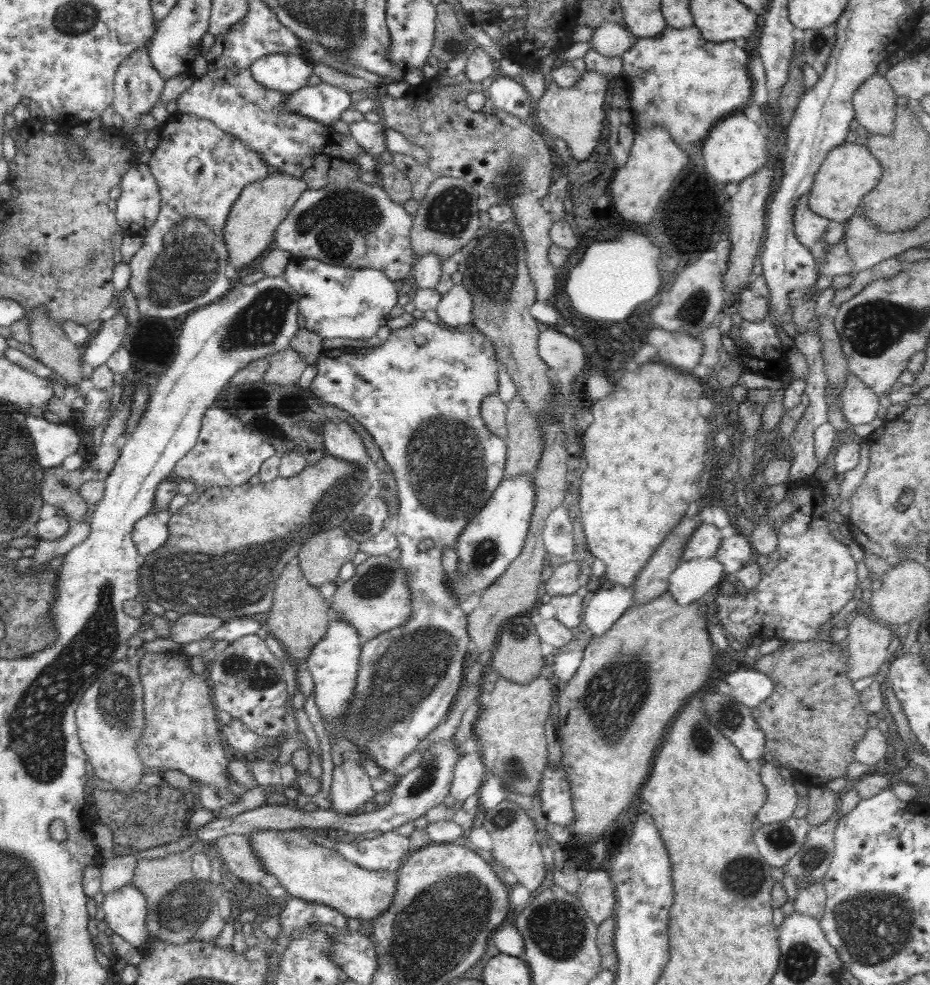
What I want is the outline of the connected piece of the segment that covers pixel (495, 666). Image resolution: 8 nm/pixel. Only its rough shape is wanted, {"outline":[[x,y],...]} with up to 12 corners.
{"outline":[[530,617],[500,624],[489,669],[518,684],[544,664]]}

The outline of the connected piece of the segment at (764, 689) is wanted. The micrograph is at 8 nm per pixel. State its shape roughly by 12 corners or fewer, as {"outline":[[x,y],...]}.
{"outline":[[751,666],[724,681],[732,700],[754,709],[774,690],[772,679]]}

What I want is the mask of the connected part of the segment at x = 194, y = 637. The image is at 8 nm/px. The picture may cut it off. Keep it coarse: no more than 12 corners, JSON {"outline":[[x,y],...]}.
{"outline":[[187,612],[172,622],[169,639],[202,642],[224,620]]}

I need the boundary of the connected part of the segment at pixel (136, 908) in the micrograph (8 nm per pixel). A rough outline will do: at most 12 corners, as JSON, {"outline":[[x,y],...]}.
{"outline":[[132,884],[105,895],[115,938],[147,942],[146,897]]}

